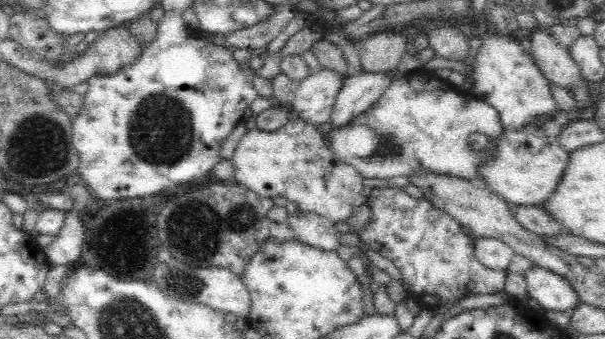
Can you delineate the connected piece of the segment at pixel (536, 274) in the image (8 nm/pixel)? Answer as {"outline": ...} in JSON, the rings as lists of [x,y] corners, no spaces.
{"outline":[[[533,266],[523,273],[528,289],[528,300],[537,302],[537,305],[546,310],[565,311],[571,313],[574,307],[581,301],[578,300],[577,292],[564,277],[549,271],[543,267]]]}

